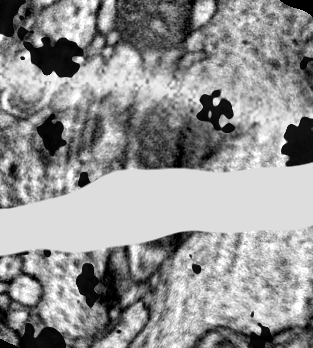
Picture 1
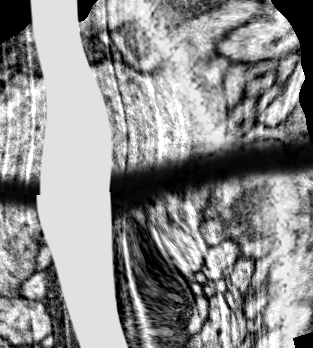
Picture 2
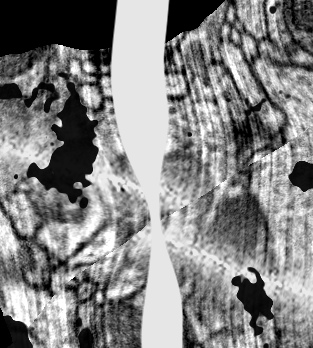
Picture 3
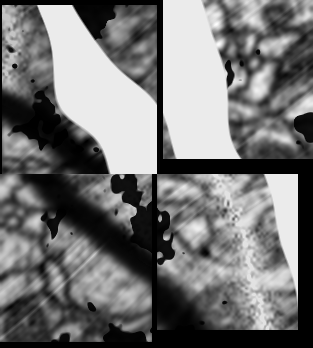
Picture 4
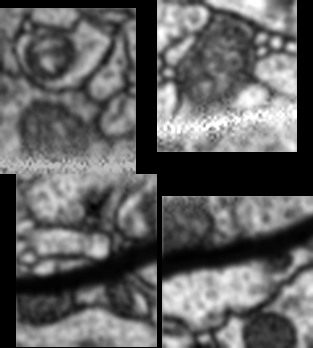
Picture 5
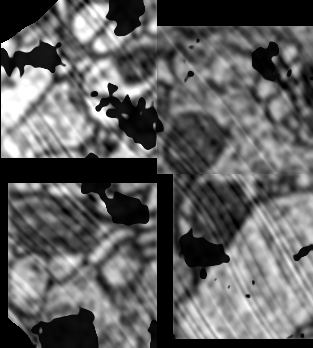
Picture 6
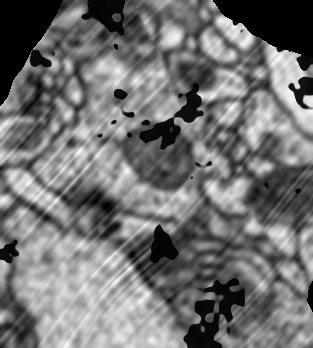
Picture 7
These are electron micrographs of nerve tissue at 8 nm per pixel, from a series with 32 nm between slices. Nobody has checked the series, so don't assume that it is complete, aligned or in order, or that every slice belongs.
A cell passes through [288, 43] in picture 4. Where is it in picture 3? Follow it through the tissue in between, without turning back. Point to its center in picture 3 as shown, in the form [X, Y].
[85, 310]

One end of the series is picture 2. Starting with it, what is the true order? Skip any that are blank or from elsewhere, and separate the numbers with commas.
2, 1, 5, 3, 6, 7, 4

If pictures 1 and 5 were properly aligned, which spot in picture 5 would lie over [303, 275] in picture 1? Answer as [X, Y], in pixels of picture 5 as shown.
[225, 292]

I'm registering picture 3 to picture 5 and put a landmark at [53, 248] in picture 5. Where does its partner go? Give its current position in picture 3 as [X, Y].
[243, 67]

